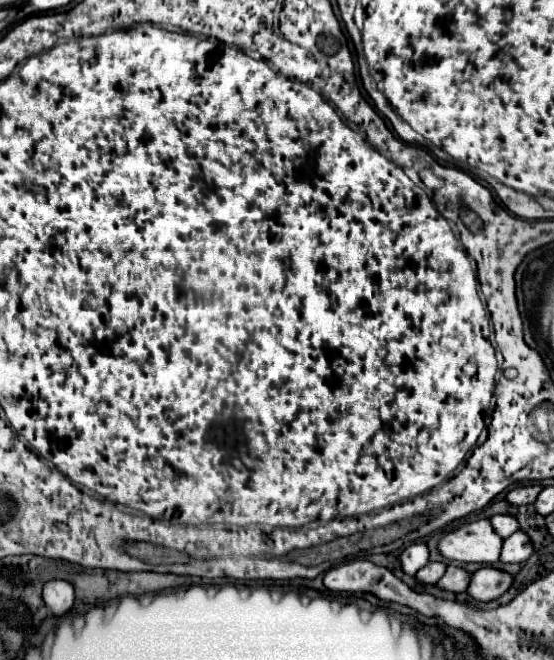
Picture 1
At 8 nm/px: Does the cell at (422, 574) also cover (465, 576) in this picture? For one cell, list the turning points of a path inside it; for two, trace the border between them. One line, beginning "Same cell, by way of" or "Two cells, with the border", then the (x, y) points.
Two cells, with the border (437, 585), (439, 579), (443, 578), (443, 575), (445, 574), (445, 571), (447, 570), (448, 566)

